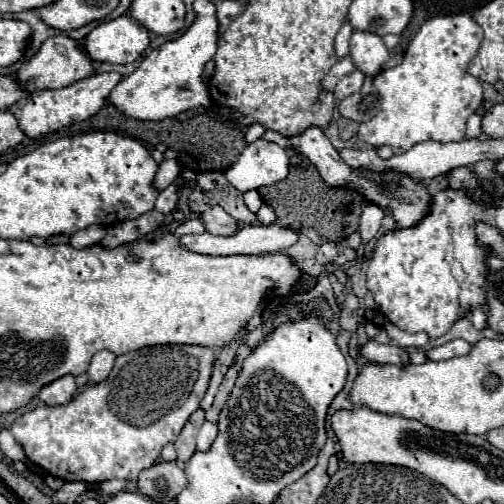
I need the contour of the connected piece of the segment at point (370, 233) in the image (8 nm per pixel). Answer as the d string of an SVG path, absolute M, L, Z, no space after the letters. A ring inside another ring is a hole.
M365 204L363 214L361 214L361 224L359 224L359 234L361 234L361 238L363 238L361 246L357 248L357 256L359 256L359 258L365 254L365 244L367 244L369 240L373 240L375 234L379 232L383 216L385 216L385 212L383 212L379 206Z

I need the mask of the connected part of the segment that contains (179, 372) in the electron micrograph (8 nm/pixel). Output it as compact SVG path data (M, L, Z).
M147 346L135 352L117 356L115 366L107 380L99 384L89 384L85 390L73 396L69 404L63 406L39 406L25 412L9 428L13 438L23 446L27 458L41 466L55 478L63 482L83 480L89 484L105 482L113 478L137 480L141 470L151 468L165 444L175 442L183 430L189 416L199 408L201 398L207 392L213 364L217 354L213 348L205 346Z

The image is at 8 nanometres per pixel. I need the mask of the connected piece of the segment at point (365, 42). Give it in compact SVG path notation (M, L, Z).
M357 30L349 40L349 54L357 68L367 76L375 76L381 70L381 64L389 58L389 50L377 34Z

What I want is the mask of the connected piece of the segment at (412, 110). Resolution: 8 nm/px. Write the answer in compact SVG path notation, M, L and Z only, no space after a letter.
M457 14L429 18L409 42L403 62L395 68L381 70L373 78L383 104L373 120L359 126L359 140L371 146L389 144L395 154L407 152L421 140L441 140L441 144L463 140L465 122L483 100L481 82L467 72L481 40L483 30L471 16Z

